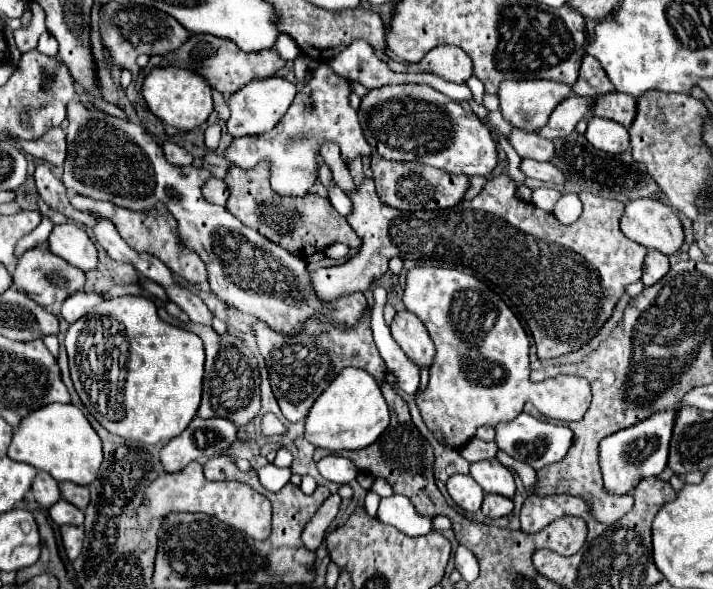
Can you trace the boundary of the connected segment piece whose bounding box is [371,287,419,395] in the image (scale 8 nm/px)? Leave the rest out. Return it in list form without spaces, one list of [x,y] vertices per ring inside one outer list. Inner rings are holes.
[[[375,287],[373,293],[375,293],[375,307],[373,307],[373,317],[371,317],[371,329],[373,329],[373,339],[379,349],[379,355],[383,357],[387,371],[397,379],[397,385],[405,393],[415,395],[415,391],[419,389],[419,369],[395,343],[395,339],[389,333],[387,323],[383,321],[383,307],[387,299],[387,291],[383,287]]]

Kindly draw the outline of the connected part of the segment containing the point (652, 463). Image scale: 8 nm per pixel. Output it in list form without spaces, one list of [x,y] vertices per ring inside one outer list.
[[[677,411],[655,413],[647,421],[613,433],[599,443],[599,467],[603,473],[605,489],[611,491],[611,495],[627,495],[641,479],[657,477],[665,469],[675,415]]]

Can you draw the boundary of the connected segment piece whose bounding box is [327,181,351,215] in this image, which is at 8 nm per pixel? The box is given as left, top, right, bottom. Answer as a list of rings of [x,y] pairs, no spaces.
[[[331,181],[331,185],[327,187],[327,193],[329,193],[329,201],[333,203],[333,207],[335,207],[341,215],[347,215],[349,209],[351,209],[349,197],[341,191],[341,187],[339,187],[335,181]]]

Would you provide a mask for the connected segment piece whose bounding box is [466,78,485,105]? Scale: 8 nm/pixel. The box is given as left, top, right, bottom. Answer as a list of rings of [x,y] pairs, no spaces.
[[[470,78],[466,84],[470,88],[475,102],[482,105],[483,96],[485,94],[483,83],[481,83],[481,81],[479,81],[477,78]]]

